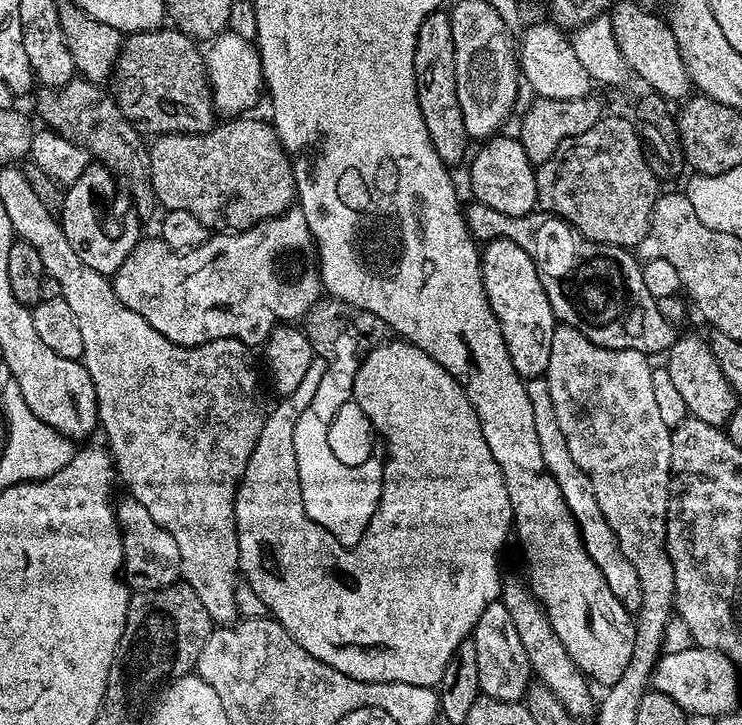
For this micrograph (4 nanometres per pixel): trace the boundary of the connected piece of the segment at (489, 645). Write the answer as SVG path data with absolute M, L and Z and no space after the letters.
M499 602L486 606L470 638L474 642L474 650L478 650L478 682L481 693L511 704L523 701L534 677L526 658L526 650L514 627L514 618L510 618L510 610L506 610L506 606Z

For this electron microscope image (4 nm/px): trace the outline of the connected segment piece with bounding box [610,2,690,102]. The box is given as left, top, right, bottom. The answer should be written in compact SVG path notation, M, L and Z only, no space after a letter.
M634 2L619 4L611 9L610 19L625 65L631 71L633 68L648 83L647 87L665 100L683 101L689 95L690 81L678 50L678 42L674 42L674 34L668 29L667 19L660 17L659 20L655 11L639 8Z

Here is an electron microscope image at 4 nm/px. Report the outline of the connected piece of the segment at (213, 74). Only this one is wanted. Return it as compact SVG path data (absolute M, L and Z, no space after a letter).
M225 30L213 37L204 52L212 101L217 115L223 119L237 119L245 115L246 110L262 100L264 88L260 53L255 48L255 43L249 37L247 40L246 37L232 31Z

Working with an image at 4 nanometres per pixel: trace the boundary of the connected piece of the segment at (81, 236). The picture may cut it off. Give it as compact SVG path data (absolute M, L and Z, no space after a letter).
M99 162L89 163L87 170L82 174L82 178L78 178L72 184L67 185L64 205L58 217L62 230L66 234L66 242L70 242L70 246L74 246L74 254L78 254L78 258L82 258L82 262L86 262L86 266L90 266L90 270L98 270L107 277L111 277L119 270L122 262L126 262L126 254L130 254L130 250L134 250L136 243L142 239L141 217L137 216L136 209L132 206L131 196L127 194L119 196L116 193L116 184L118 188L117 177L109 172L103 164Z

